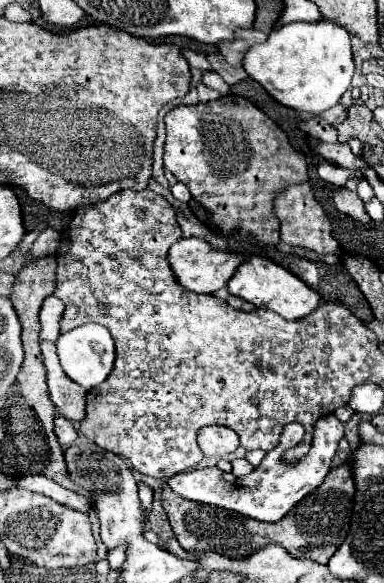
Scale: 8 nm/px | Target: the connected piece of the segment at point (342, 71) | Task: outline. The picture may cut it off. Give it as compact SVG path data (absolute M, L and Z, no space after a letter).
M331 20L313 24L291 22L273 30L267 42L251 46L243 58L243 68L249 78L259 82L267 90L267 94L279 104L299 112L321 114L333 108L351 84L351 36L347 30L343 30Z

